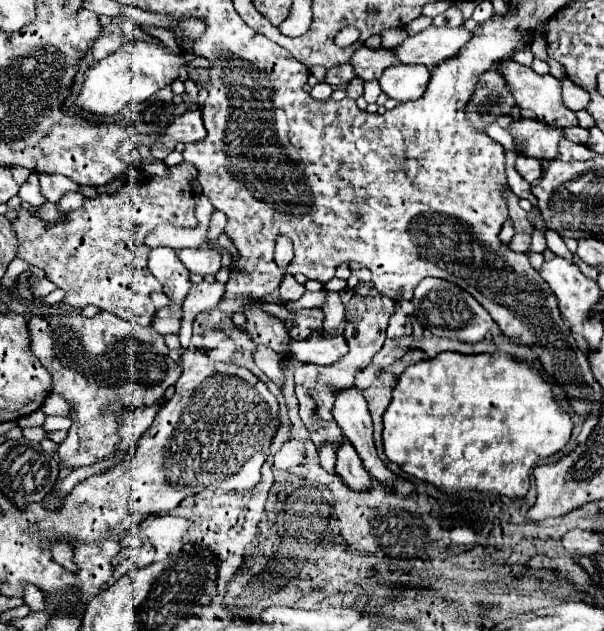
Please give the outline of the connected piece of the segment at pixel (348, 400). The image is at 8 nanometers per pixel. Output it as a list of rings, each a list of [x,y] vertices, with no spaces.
[[[353,385],[353,389],[345,389],[345,393],[341,393],[341,397],[337,397],[337,401],[335,401],[335,405],[333,405],[333,417],[335,417],[337,425],[341,425],[343,435],[345,435],[345,437],[353,443],[353,447],[357,449],[357,453],[359,453],[359,457],[363,459],[363,465],[365,465],[365,469],[369,471],[369,475],[375,477],[375,479],[381,481],[381,483],[393,485],[393,491],[395,491],[397,497],[407,497],[407,495],[411,493],[413,485],[411,485],[409,481],[397,479],[397,477],[383,465],[383,461],[377,457],[377,449],[375,449],[375,445],[373,445],[373,423],[371,423],[371,415],[369,415],[369,409],[367,409],[367,401],[365,401],[365,397],[363,397],[363,393],[361,393],[361,389],[359,389],[357,385]]]

